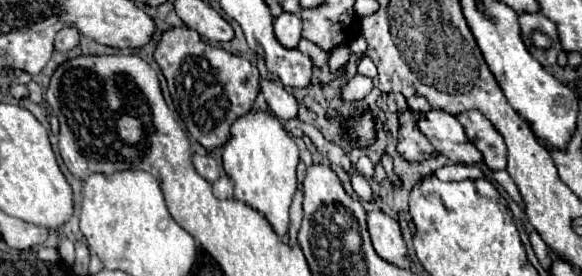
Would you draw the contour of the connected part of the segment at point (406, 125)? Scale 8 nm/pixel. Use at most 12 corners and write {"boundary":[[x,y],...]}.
{"boundary":[[399,114],[397,150],[409,162],[435,154],[415,126],[419,114]]}

